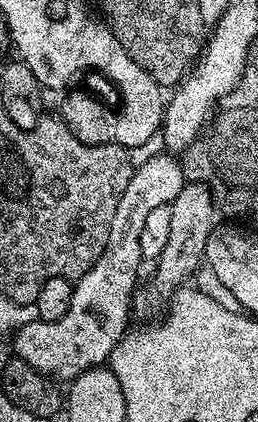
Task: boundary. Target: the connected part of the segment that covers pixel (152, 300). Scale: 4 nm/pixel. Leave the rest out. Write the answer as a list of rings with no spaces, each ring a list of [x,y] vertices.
[[[187,181],[182,191],[170,203],[170,219],[168,220],[168,244],[164,244],[164,252],[153,263],[154,279],[146,291],[135,293],[132,310],[135,315],[150,314],[158,305],[163,305],[164,299],[173,294],[183,285],[182,282],[194,269],[203,265],[206,256],[206,241],[216,228],[214,214],[216,207],[214,195],[210,193],[209,185],[201,186],[198,182]]]

